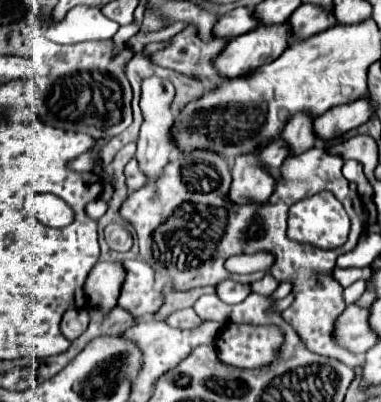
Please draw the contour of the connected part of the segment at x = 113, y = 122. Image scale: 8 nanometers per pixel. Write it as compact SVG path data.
M111 40L59 46L57 60L49 60L51 84L47 84L47 90L41 90L41 96L35 102L37 116L45 124L83 132L91 138L95 138L95 132L103 132L101 138L121 134L131 124L131 86L123 66L131 60L133 52L125 48L117 58L113 58L111 52Z

